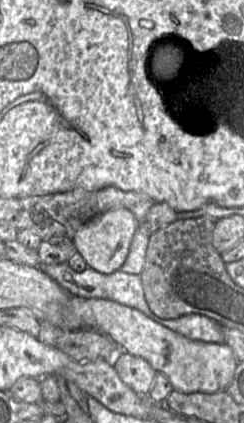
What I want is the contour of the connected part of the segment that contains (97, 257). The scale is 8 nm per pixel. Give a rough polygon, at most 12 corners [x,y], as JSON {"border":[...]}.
{"border":[[126,208],[82,225],[73,242],[89,268],[124,264],[139,221]]}

